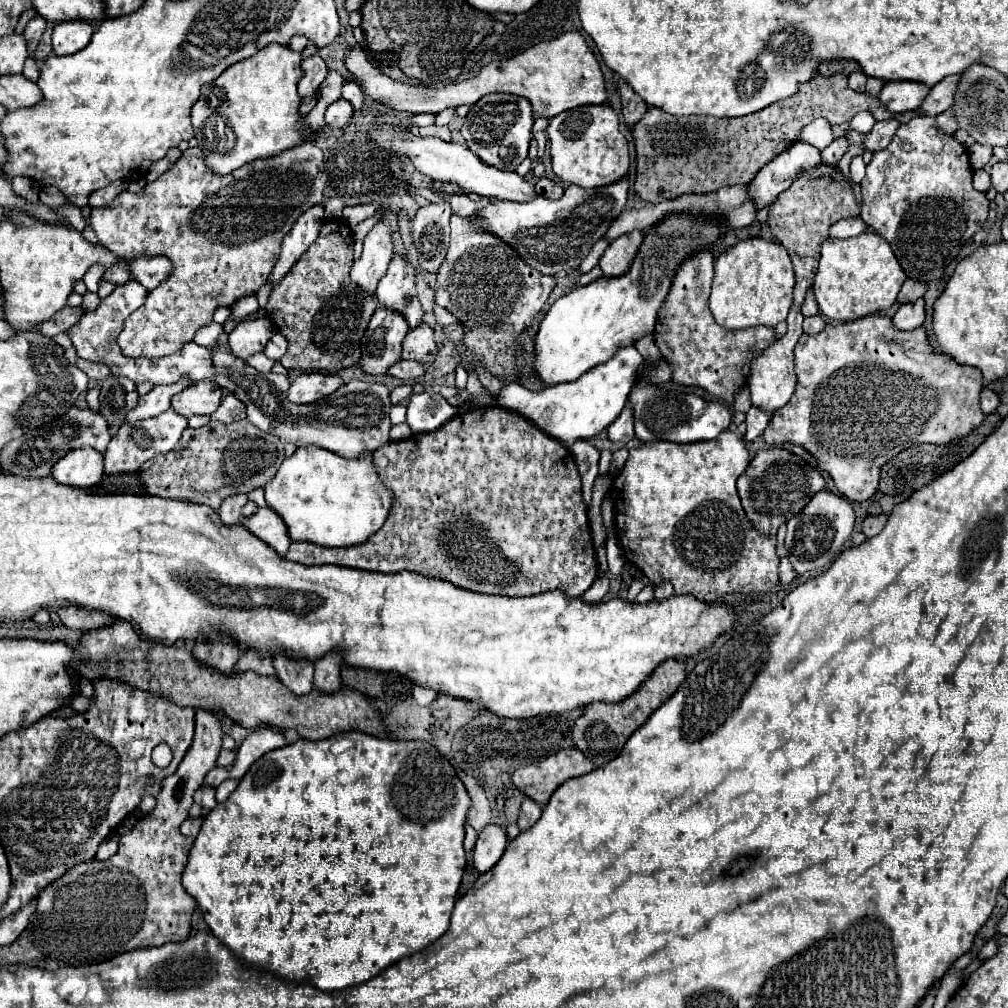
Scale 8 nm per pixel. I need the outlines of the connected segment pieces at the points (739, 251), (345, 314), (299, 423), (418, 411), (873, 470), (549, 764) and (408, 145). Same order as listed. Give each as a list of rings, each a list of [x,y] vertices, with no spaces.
[[[764,238],[742,240],[728,252],[720,254],[714,264],[710,310],[716,322],[728,330],[750,328],[760,324],[776,326],[788,316],[792,304],[792,288],[794,272],[784,246]]]
[[[326,220],[318,240],[302,254],[282,282],[274,286],[266,314],[276,330],[288,338],[288,352],[280,360],[284,368],[340,370],[358,364],[360,338],[378,308],[378,300],[376,296],[362,298],[354,290],[348,276],[352,262],[352,234],[348,224],[342,220]]]
[[[222,350],[212,352],[214,368],[218,370],[218,384],[230,392],[234,392],[248,410],[248,420],[264,432],[278,436],[284,444],[292,444],[296,448],[314,444],[318,448],[326,448],[344,458],[364,458],[374,454],[380,446],[390,442],[390,392],[386,386],[376,382],[350,380],[342,384],[330,396],[314,402],[314,404],[294,404],[288,396],[288,378],[284,374],[268,372],[262,374],[256,368],[248,366],[240,358],[232,358]]]
[[[436,392],[412,394],[408,400],[406,422],[414,434],[434,432],[454,416],[454,406],[450,406]]]
[[[874,314],[874,316],[866,316],[866,318],[860,318],[860,320],[854,320],[854,322],[844,322],[844,324],[834,324],[834,326],[828,324],[820,334],[814,334],[814,336],[802,334],[798,344],[796,344],[796,350],[794,350],[794,372],[796,372],[796,378],[798,378],[796,390],[794,390],[790,402],[772,414],[772,420],[770,420],[768,428],[764,430],[762,438],[768,444],[792,442],[792,444],[804,446],[816,458],[818,466],[832,476],[832,480],[834,480],[836,488],[840,490],[840,494],[844,494],[850,502],[864,502],[864,500],[868,500],[878,490],[880,470],[882,470],[882,466],[892,456],[900,454],[902,450],[906,450],[906,448],[910,448],[914,444],[924,444],[924,442],[928,442],[928,444],[948,444],[954,438],[966,436],[972,428],[976,428],[984,420],[984,412],[980,408],[980,390],[984,388],[980,370],[978,368],[962,366],[962,364],[954,362],[950,356],[936,352],[928,344],[924,328],[902,332],[902,330],[892,326],[892,320],[888,316]]]
[[[564,748],[536,764],[520,766],[512,774],[514,786],[528,798],[546,806],[554,790],[570,778],[592,772],[594,764],[576,748]]]
[[[382,126],[380,128],[370,128],[370,136],[374,136],[378,146],[408,156],[414,162],[416,170],[422,172],[424,176],[428,176],[430,180],[456,182],[466,192],[474,192],[474,194],[488,196],[488,198],[500,198],[500,200],[524,202],[526,198],[536,196],[534,184],[526,182],[516,172],[504,172],[504,170],[498,170],[494,166],[488,166],[478,156],[474,156],[474,152],[470,152],[470,148],[466,148],[462,144],[444,142],[440,138],[416,138],[414,134],[402,132],[402,130],[396,130],[396,128],[382,130]]]

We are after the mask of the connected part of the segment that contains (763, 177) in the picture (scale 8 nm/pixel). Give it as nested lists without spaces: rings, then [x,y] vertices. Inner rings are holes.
[[[796,142],[784,154],[780,154],[772,162],[768,162],[754,176],[754,180],[750,182],[750,198],[760,208],[764,208],[764,206],[772,204],[778,198],[780,192],[790,188],[790,184],[804,170],[810,170],[810,168],[814,168],[818,164],[822,164],[820,150],[810,146],[810,144]]]

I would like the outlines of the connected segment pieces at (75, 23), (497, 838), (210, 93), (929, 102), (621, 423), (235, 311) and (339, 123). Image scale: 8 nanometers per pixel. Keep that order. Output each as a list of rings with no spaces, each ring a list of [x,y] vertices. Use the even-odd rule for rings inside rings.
[[[64,20],[56,22],[52,30],[52,46],[54,54],[66,56],[82,50],[92,38],[94,26],[84,20]]]
[[[488,824],[476,840],[474,846],[474,868],[478,874],[488,872],[504,854],[504,848],[508,844],[506,830],[498,824]]]
[[[266,46],[254,58],[230,66],[218,80],[202,86],[200,100],[192,108],[192,126],[212,174],[230,174],[242,164],[312,142],[308,138],[312,132],[300,124],[300,62],[300,54],[288,46]]]
[[[948,76],[944,80],[940,80],[938,84],[934,84],[918,108],[920,116],[936,116],[936,114],[948,110],[952,106],[952,94],[954,94],[956,82],[958,82],[956,76]]]
[[[624,408],[622,414],[614,420],[614,424],[608,426],[608,438],[618,444],[628,444],[628,440],[634,438],[634,410]]]
[[[251,294],[250,296],[245,296],[240,298],[238,302],[234,302],[232,306],[232,320],[246,320],[248,316],[256,314],[258,312],[258,301],[256,300],[256,295]]]
[[[340,98],[340,100],[336,100],[334,104],[328,106],[328,110],[326,110],[326,124],[330,128],[344,128],[350,122],[352,114],[354,114],[352,104],[348,100]]]

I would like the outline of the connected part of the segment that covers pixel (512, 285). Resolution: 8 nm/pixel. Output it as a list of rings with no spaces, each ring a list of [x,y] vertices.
[[[454,214],[450,226],[450,248],[436,278],[436,304],[452,312],[464,326],[462,342],[474,362],[480,362],[506,384],[518,382],[516,338],[532,326],[532,320],[546,306],[556,288],[556,278],[528,266],[512,246],[484,230],[474,218]]]

